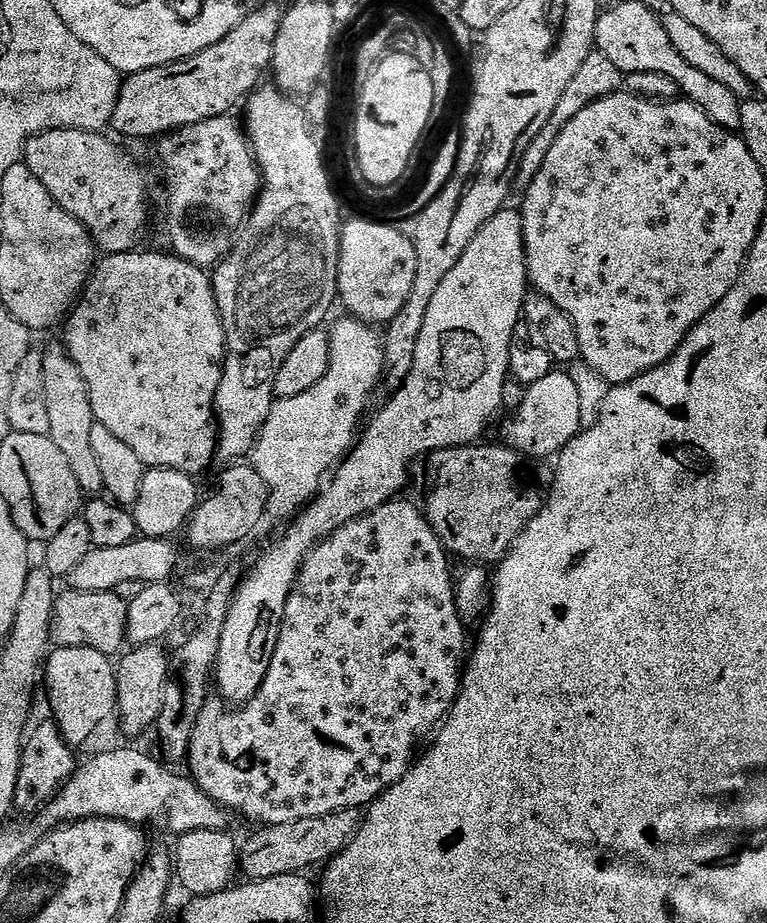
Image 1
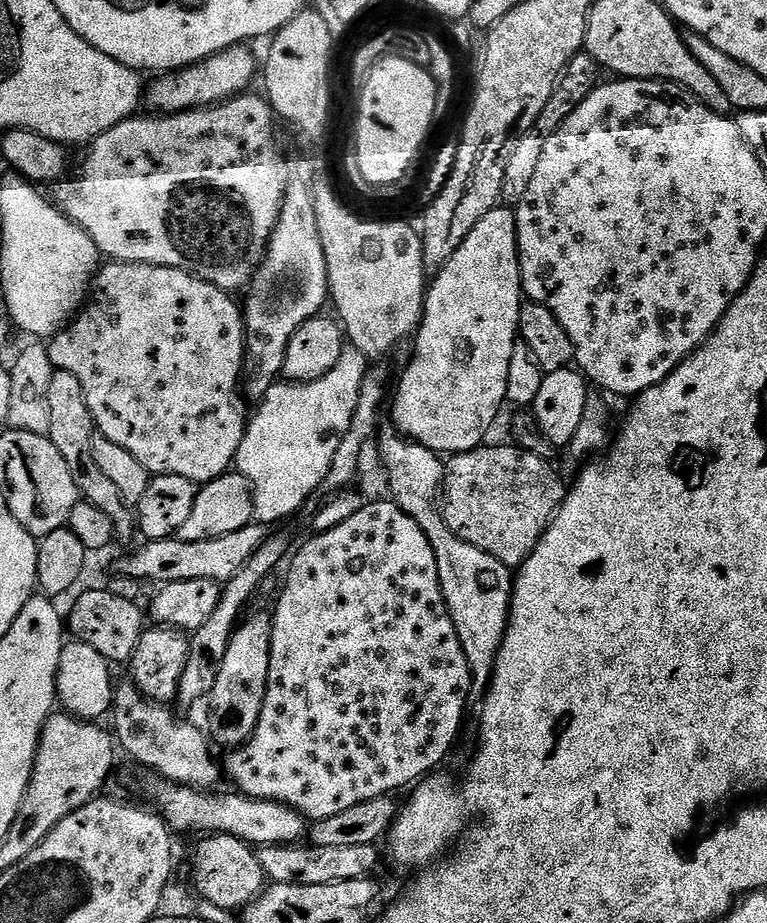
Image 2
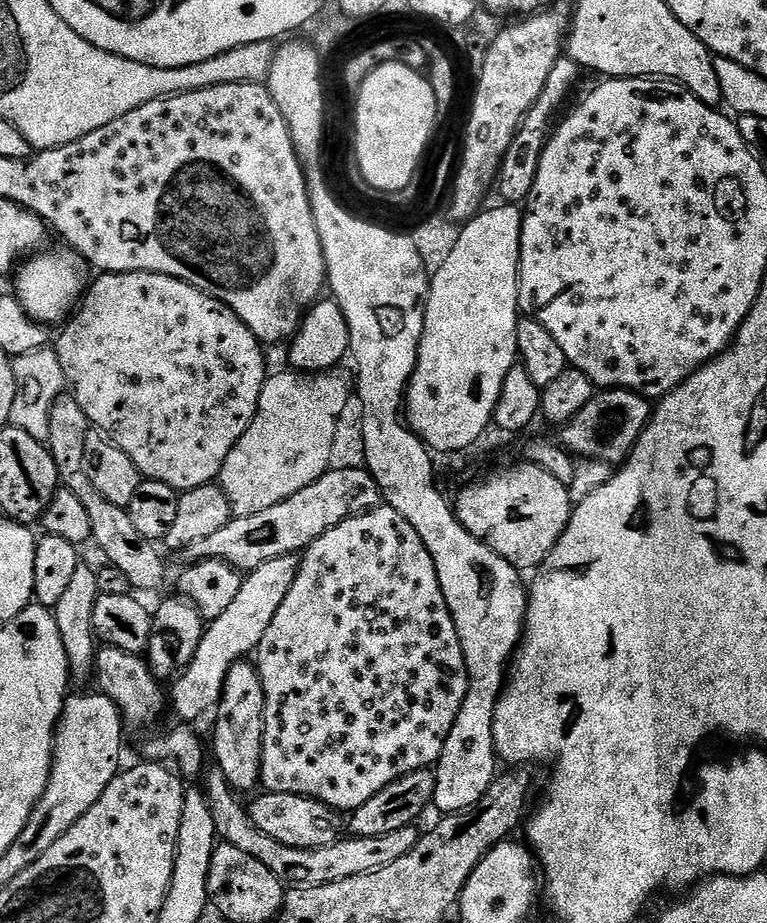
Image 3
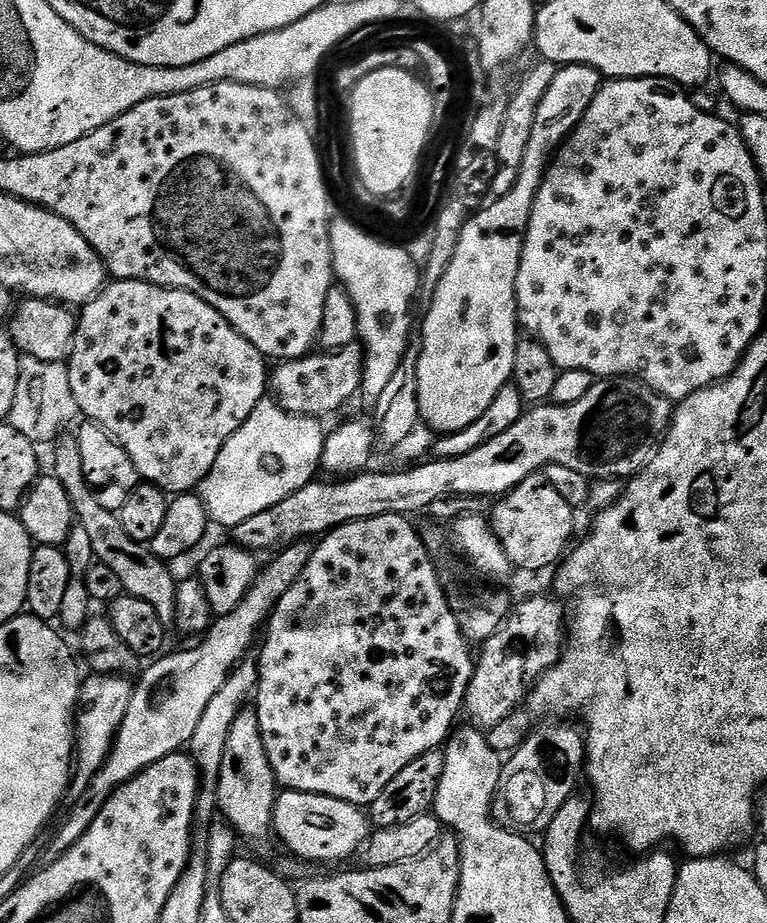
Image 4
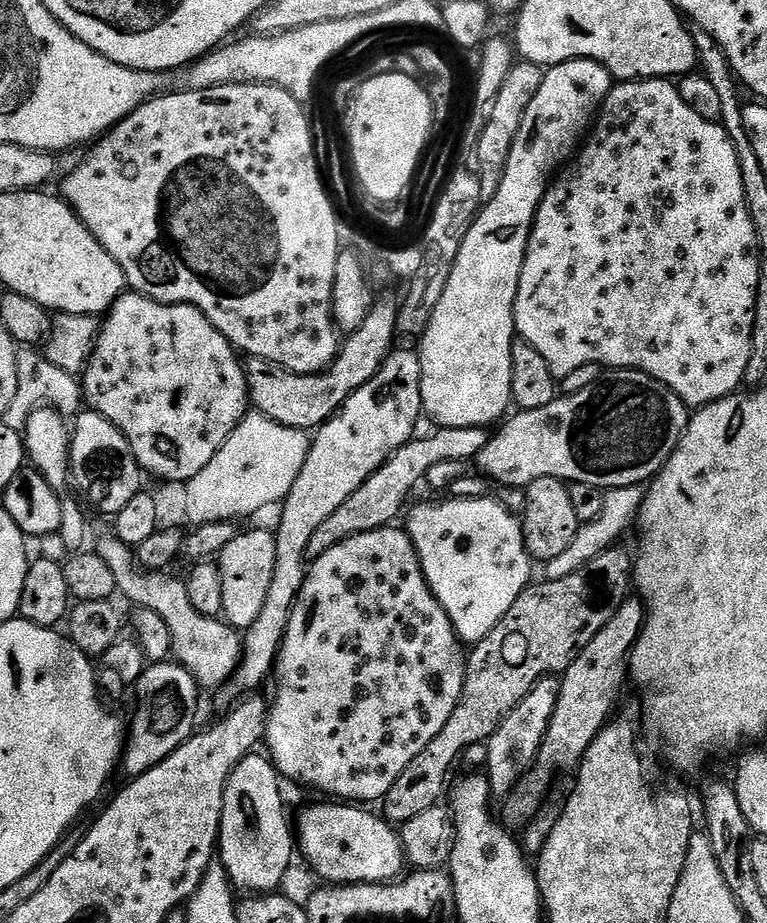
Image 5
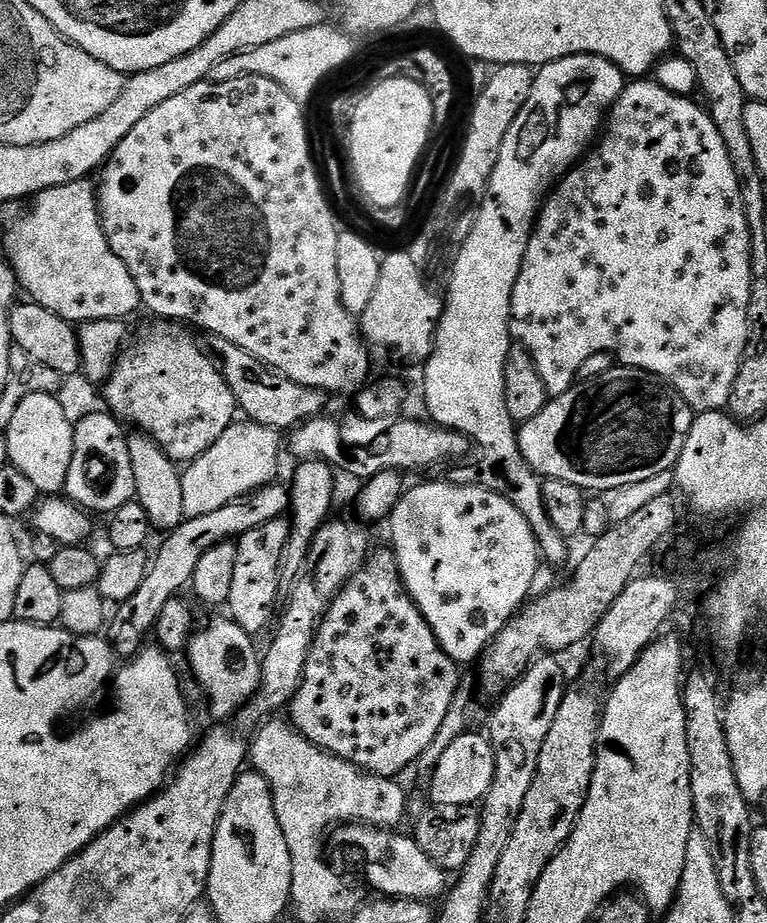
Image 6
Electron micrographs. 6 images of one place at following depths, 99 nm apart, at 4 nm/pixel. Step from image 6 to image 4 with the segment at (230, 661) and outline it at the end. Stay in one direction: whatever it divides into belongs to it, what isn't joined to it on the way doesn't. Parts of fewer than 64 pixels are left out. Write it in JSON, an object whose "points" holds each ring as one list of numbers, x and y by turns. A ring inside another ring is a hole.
{"points":[[64,434,55,441,56,457,52,460,51,471,66,486,66,494,70,494,70,502,76,511,79,524,86,528,93,546,95,559,101,564,110,566,114,574,122,582,125,593,134,598,142,598,142,602,150,602,154,610,158,610,158,618,166,626,171,625,176,619,176,585,177,577,172,577,172,572,165,561,155,556,151,547,146,544,134,542,126,530,122,530,122,522,117,513,106,510,98,498,90,490,86,482,86,474,82,474,82,454,78,451,78,442,75,435]]}

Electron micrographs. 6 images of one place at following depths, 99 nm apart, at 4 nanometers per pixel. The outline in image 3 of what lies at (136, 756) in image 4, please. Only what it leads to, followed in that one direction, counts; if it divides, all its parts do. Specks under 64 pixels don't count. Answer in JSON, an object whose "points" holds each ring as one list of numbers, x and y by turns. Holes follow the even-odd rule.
{"points":[[283,556,270,558,270,562,262,562,258,570,247,573,240,581,240,589,231,604,223,614,218,614,205,627,204,637,200,639,198,650,192,661,184,667,171,681,170,708,181,716,181,721,192,722,203,712,211,713,220,702,220,695,226,682,226,674,235,664,241,663,245,658,259,649,262,638,278,614,278,606,282,606,286,594,290,594,290,586,294,586,296,571,300,568,300,556]]}

